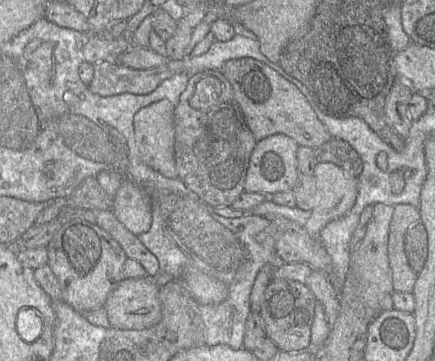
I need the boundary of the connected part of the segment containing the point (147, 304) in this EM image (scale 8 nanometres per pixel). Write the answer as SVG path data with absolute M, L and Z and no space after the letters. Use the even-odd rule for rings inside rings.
M152 276L122 280L103 306L111 328L143 330L156 325L161 319L159 291Z

